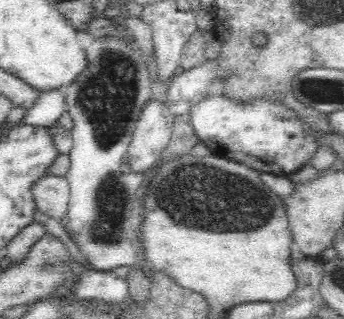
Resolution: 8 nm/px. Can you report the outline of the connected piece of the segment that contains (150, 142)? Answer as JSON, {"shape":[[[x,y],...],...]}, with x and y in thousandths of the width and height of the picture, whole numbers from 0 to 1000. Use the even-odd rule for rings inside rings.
{"shape":[[[465,317],[430,320],[407,351],[363,489],[384,542],[419,542],[448,524],[488,436],[506,354]]]}

